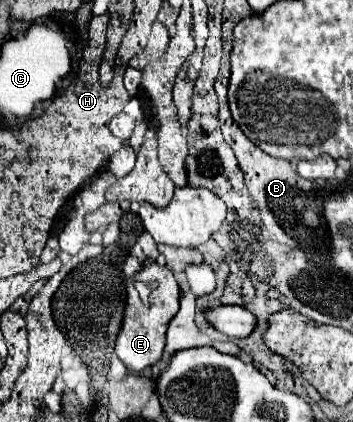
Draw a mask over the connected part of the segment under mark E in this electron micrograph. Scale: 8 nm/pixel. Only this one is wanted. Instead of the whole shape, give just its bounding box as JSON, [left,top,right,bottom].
[116,260,180,372]

